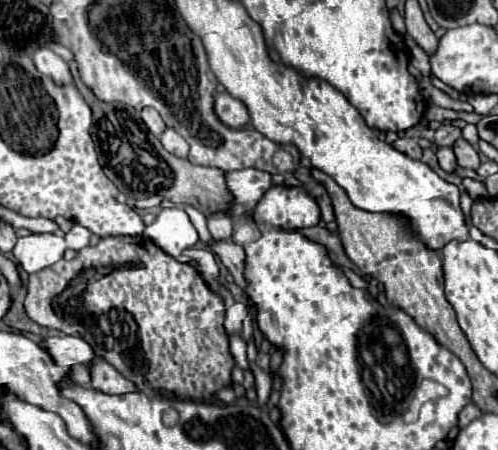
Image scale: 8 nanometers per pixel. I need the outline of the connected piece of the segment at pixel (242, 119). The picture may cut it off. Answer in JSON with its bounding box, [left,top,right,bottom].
[215,93,249,129]

